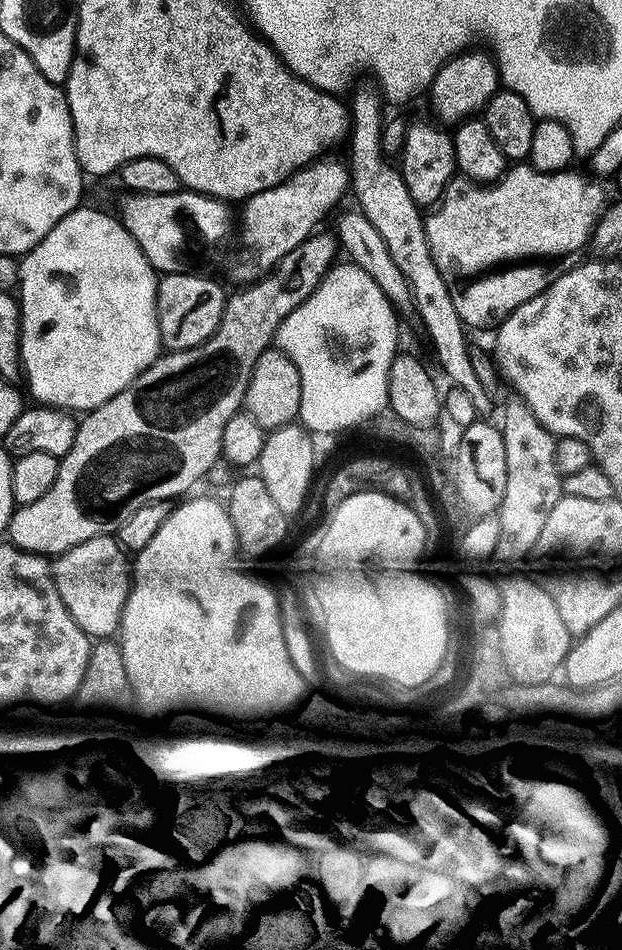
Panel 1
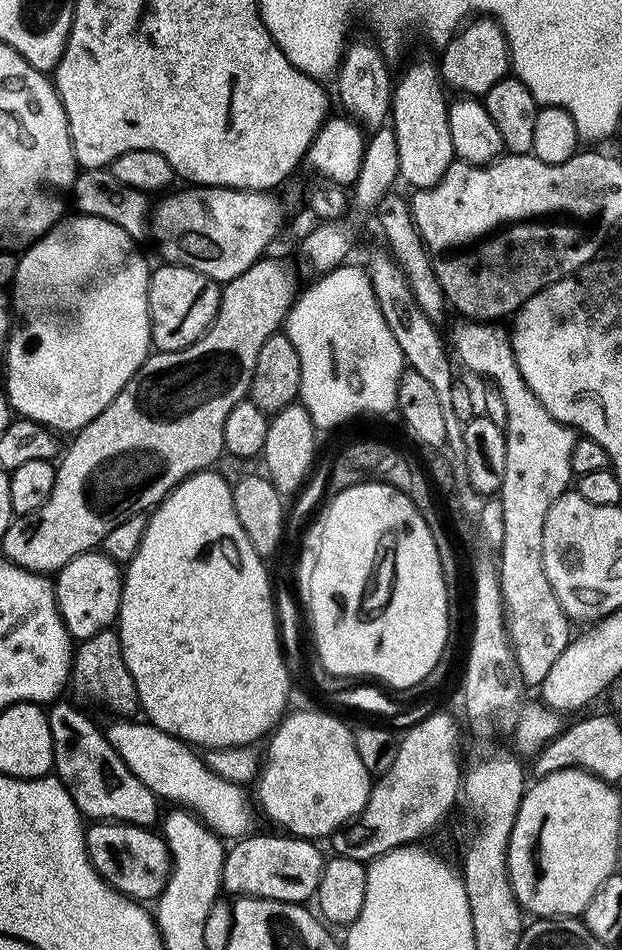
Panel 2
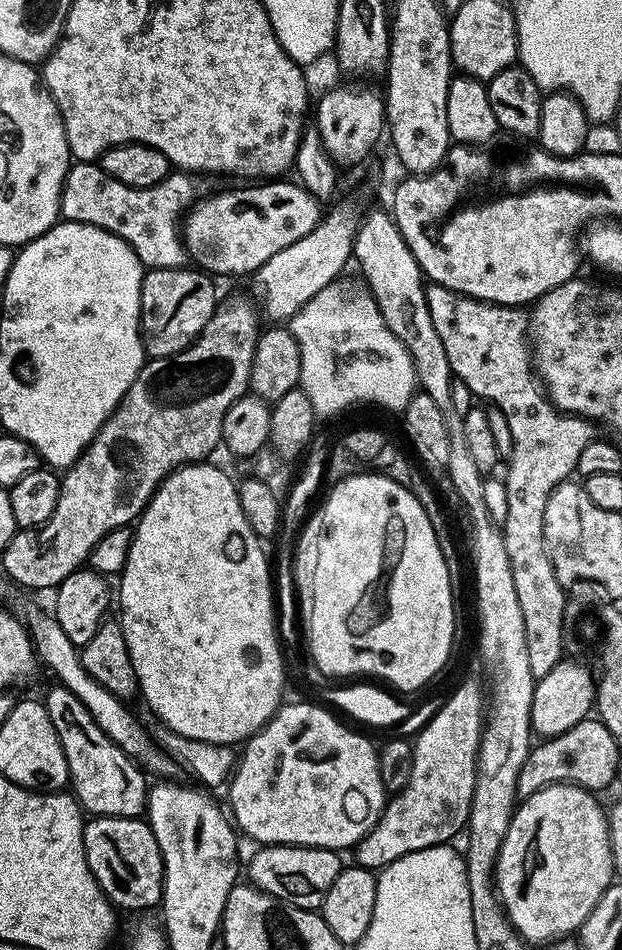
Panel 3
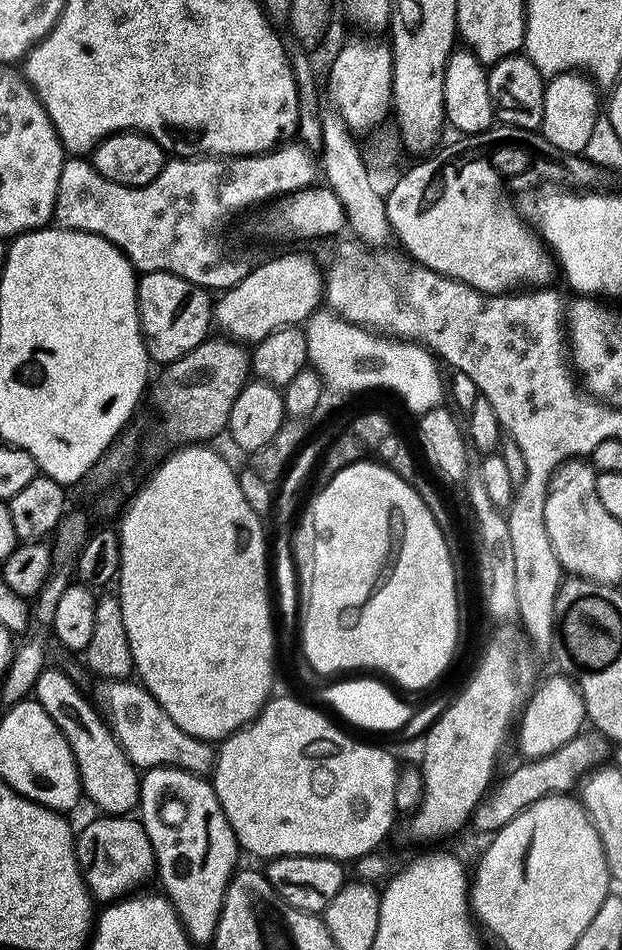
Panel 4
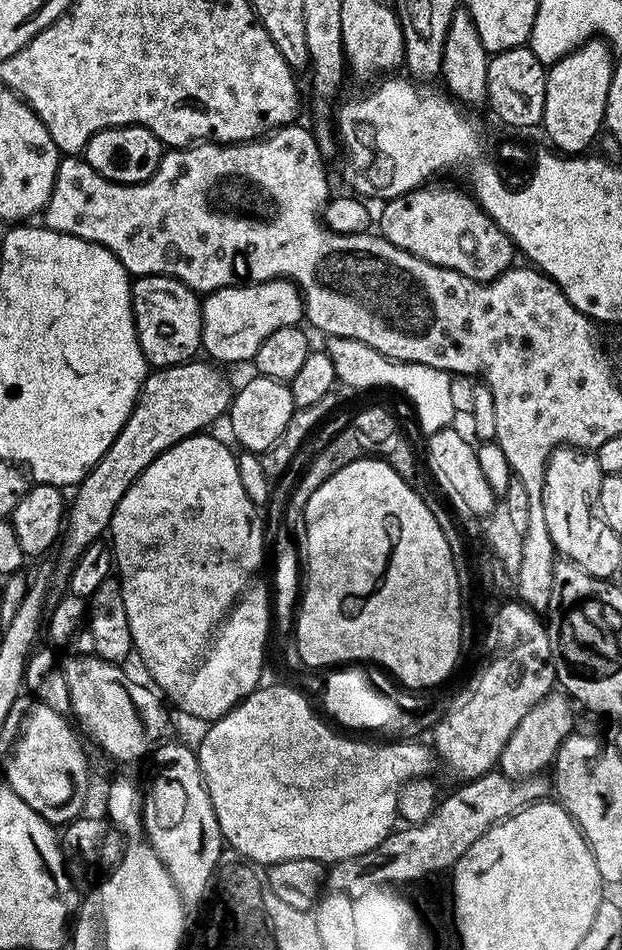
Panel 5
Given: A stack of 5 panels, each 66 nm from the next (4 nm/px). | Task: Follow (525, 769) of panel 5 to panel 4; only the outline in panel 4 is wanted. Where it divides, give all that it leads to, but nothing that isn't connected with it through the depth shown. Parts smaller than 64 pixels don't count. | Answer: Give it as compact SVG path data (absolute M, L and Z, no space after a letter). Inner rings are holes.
M563 674L555 675L545 684L544 681L537 683L532 695L528 697L527 704L519 713L514 740L516 736L516 744L520 747L524 760L537 760L546 754L554 754L554 750L566 746L566 742L581 735L583 728L580 727L586 724L584 702L577 685Z

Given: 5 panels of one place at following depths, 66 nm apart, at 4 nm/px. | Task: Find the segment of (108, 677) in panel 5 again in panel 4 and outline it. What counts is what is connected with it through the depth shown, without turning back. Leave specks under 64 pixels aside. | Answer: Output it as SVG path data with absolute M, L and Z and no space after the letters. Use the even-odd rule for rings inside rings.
M105 680L94 695L97 705L107 718L113 736L128 756L128 760L140 770L156 766L175 766L193 774L207 775L215 765L215 751L207 742L186 734L161 708L161 704L143 685L132 680Z

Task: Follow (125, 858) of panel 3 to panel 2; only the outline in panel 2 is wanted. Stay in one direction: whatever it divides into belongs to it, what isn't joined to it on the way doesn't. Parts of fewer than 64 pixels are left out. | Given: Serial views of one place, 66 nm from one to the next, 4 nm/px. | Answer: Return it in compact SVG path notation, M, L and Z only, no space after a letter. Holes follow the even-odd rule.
M112 821L93 823L85 831L89 860L100 876L124 896L141 902L155 901L171 873L170 851L163 837L149 832L143 825L115 824Z

